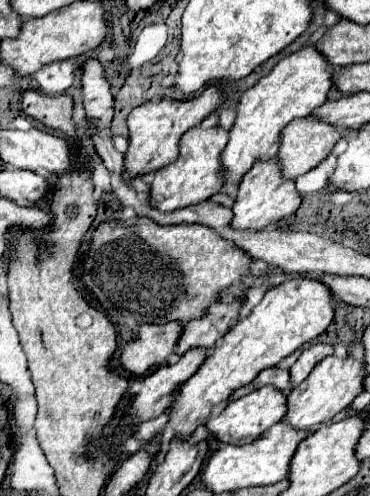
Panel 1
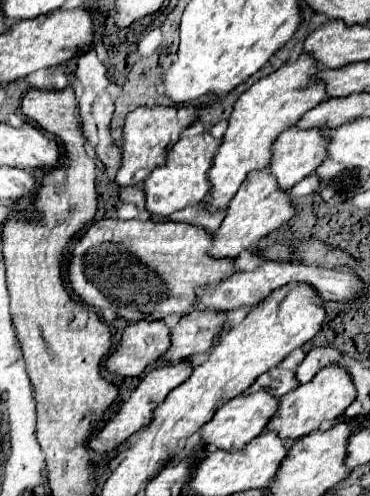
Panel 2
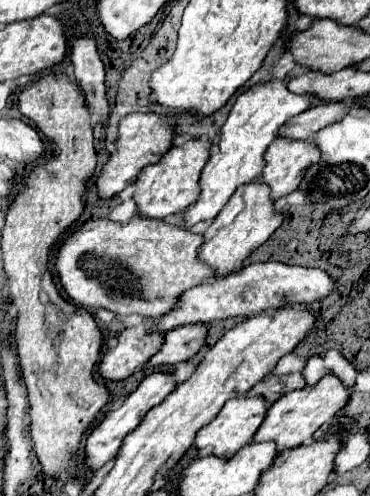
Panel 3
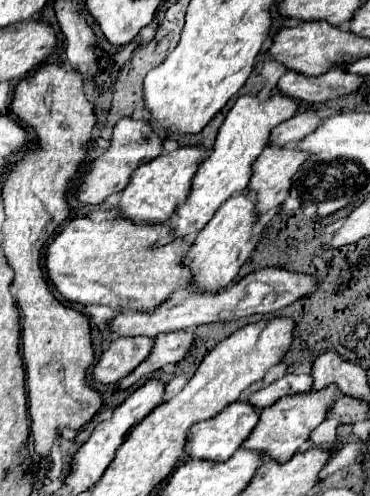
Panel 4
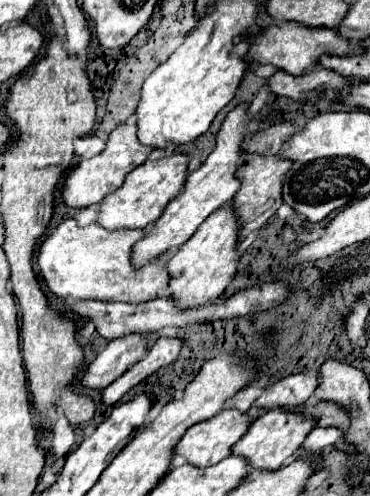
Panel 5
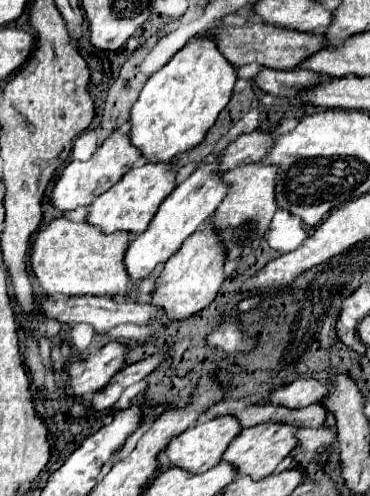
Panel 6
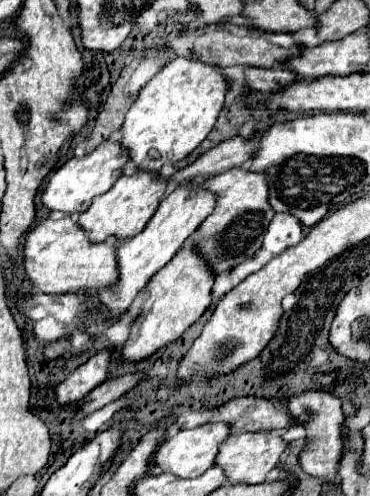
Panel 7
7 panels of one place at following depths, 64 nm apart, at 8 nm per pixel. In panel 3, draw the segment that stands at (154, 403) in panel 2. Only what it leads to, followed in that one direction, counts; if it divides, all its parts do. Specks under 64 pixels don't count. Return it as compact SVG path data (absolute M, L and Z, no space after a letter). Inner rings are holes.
M152 372L152 374L148 374L148 376L140 382L140 386L124 400L122 408L110 412L110 414L102 420L102 424L100 424L98 428L94 428L92 434L88 436L88 440L86 440L86 464L88 464L88 468L90 468L92 472L96 472L102 464L106 464L110 458L114 458L116 452L118 452L118 448L122 446L124 438L126 438L132 430L136 430L136 428L140 426L140 422L144 420L144 416L148 414L148 410L152 410L154 406L158 406L176 386L178 386L178 382L176 382L176 378L174 378L174 372Z

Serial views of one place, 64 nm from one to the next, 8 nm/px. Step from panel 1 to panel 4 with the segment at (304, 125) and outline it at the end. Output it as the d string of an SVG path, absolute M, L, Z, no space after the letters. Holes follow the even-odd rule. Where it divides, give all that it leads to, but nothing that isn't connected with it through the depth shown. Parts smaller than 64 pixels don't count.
M274 144L264 148L248 184L248 188L258 192L256 210L260 216L286 200L292 188L292 176L296 176L300 164L304 164L304 152L298 148L276 148Z

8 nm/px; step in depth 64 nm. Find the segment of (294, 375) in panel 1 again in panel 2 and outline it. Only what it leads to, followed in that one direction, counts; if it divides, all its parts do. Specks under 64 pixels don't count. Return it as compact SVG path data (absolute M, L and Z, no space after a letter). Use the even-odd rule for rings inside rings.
M326 346L326 348L312 348L306 354L306 358L302 360L302 364L298 364L298 368L296 368L296 380L300 380L300 384L304 384L304 382L312 380L312 376L320 368L324 368L328 364L338 364L340 360L342 360L340 352L334 350L334 348L330 348L330 346Z

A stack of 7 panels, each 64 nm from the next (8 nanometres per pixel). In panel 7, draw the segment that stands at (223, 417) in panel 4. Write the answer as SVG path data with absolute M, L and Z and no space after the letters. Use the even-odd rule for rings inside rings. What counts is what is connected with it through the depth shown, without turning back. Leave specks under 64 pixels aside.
M204 424L198 426L194 430L178 430L174 436L166 438L158 452L154 454L154 462L158 466L162 466L166 472L172 472L180 478L198 478L202 476L210 466L214 466L216 456L218 456L218 448L220 444L230 436L228 432L228 424Z

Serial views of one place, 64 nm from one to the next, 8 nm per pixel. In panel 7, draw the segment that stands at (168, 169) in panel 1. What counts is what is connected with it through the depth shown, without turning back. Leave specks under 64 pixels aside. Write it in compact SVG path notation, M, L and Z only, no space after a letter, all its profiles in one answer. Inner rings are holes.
M136 170L132 174L124 174L118 178L118 182L102 196L96 196L86 212L78 216L78 224L88 232L92 242L102 242L108 236L116 238L132 238L140 234L148 220L152 218L152 212L156 212L158 202L166 194L168 180L160 176L160 172L144 172Z

